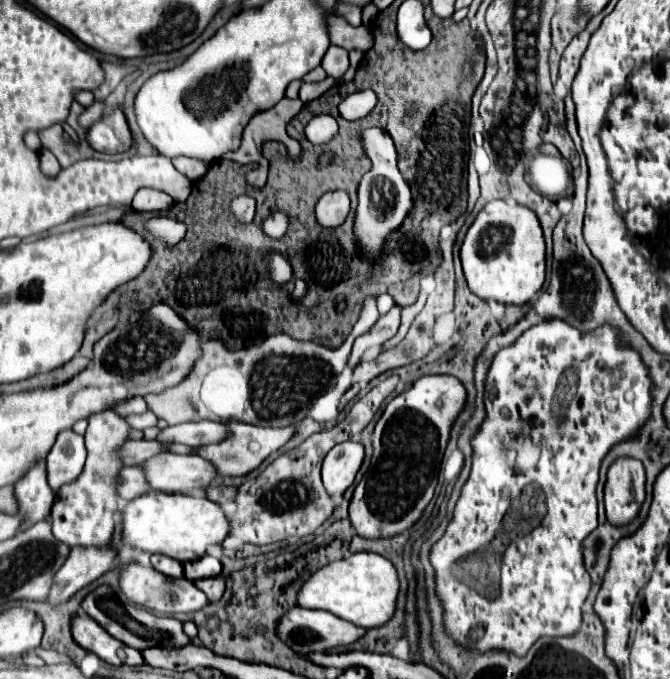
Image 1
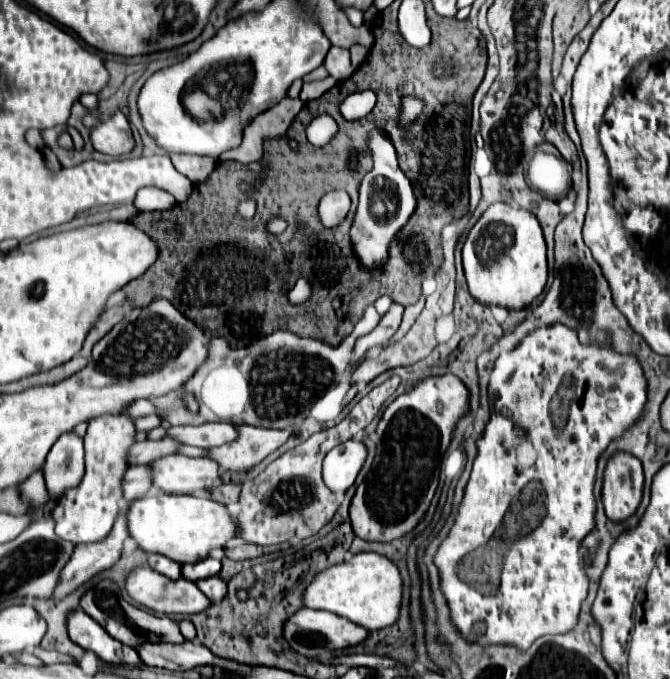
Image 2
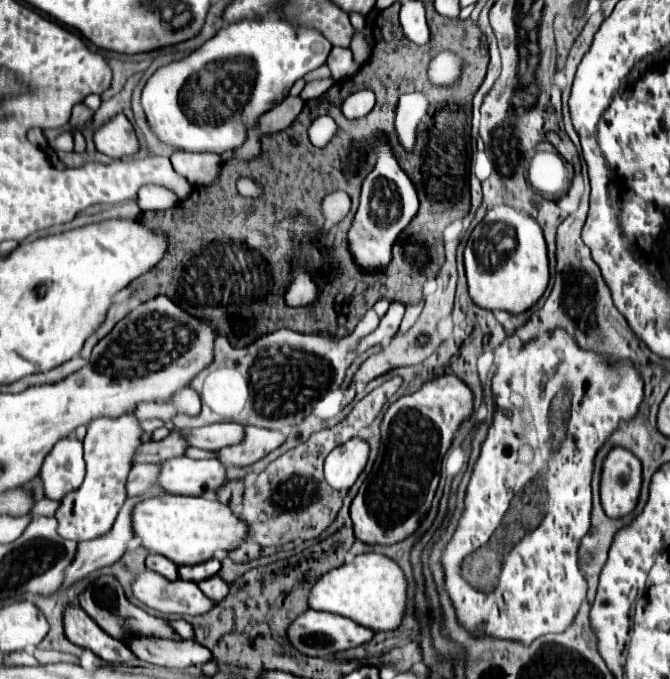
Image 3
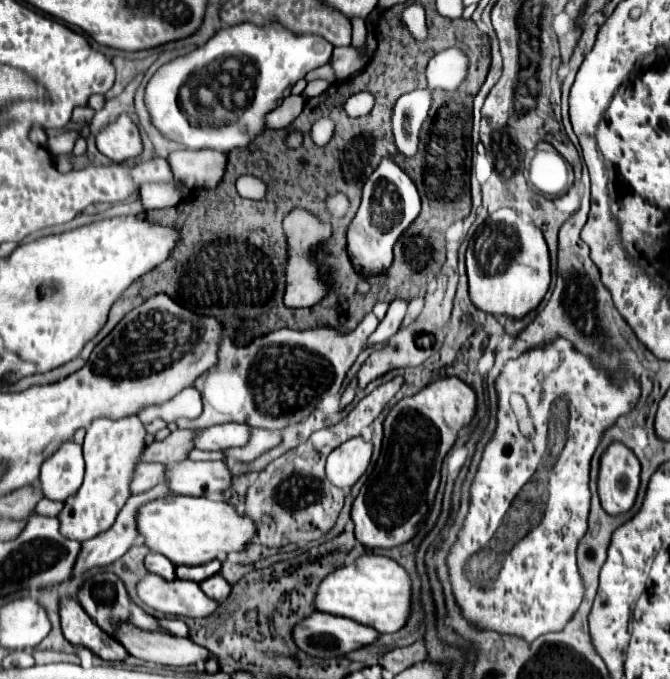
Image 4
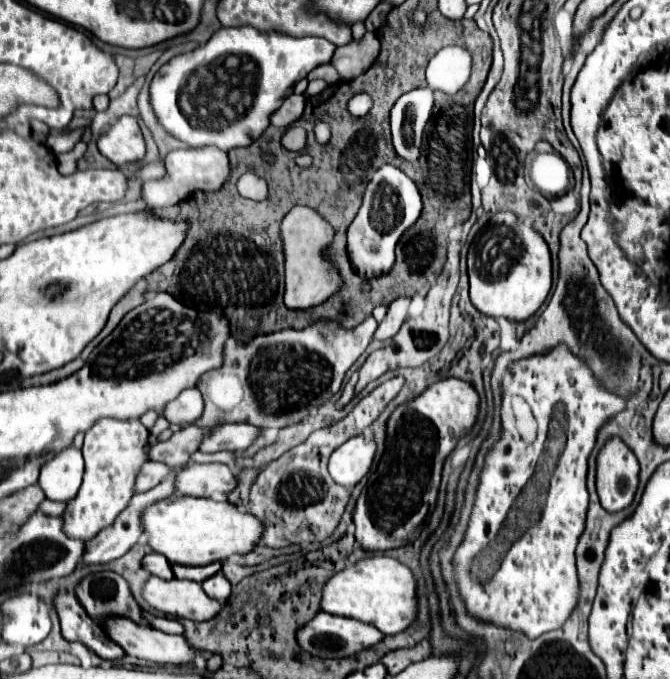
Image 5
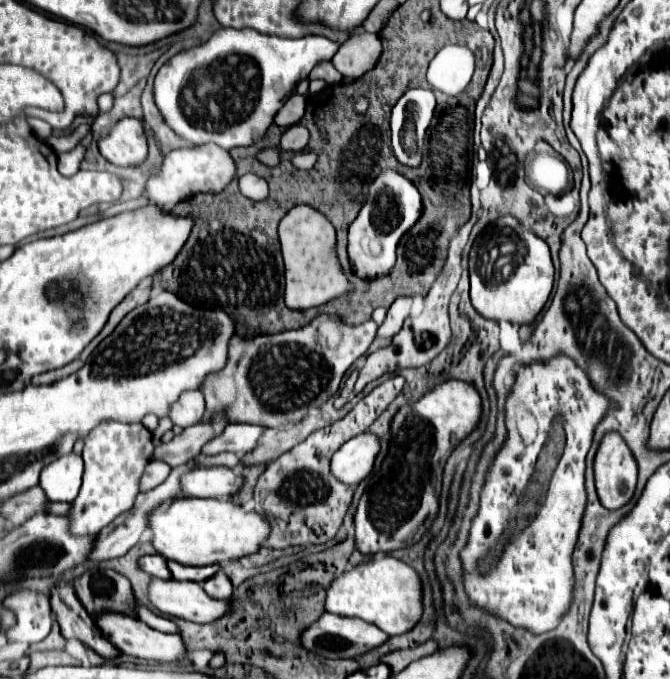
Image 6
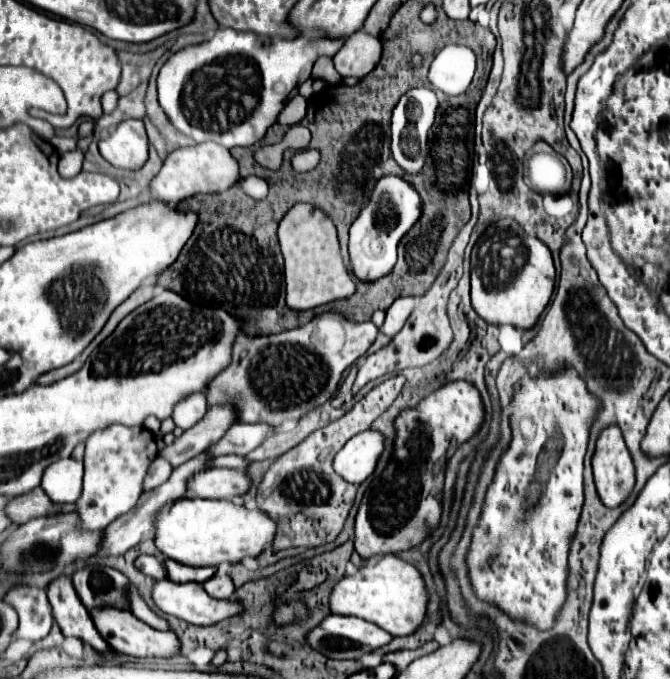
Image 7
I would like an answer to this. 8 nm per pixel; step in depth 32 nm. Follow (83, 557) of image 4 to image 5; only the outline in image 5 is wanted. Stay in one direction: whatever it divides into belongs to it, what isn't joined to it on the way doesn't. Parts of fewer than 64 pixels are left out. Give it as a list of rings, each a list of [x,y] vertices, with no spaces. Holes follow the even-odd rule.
[[[168,476],[164,482],[160,482],[156,488],[144,492],[144,494],[134,494],[128,508],[124,508],[124,512],[120,512],[120,516],[114,520],[114,524],[110,528],[104,528],[98,536],[94,536],[92,540],[86,542],[86,548],[84,548],[84,554],[82,554],[82,560],[78,564],[78,568],[84,568],[84,566],[90,566],[90,564],[108,564],[120,556],[124,556],[136,542],[138,538],[142,536],[142,528],[140,528],[140,516],[142,516],[142,510],[146,506],[150,506],[152,502],[158,502],[158,500],[164,500],[168,496],[174,494],[174,482],[172,482],[172,476]]]

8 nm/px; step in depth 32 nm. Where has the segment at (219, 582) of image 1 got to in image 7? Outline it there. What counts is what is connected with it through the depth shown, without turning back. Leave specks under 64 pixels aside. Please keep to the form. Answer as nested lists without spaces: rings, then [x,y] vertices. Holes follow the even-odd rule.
[[[214,574],[202,586],[212,598],[232,598],[232,594],[234,594],[234,584],[228,574]]]

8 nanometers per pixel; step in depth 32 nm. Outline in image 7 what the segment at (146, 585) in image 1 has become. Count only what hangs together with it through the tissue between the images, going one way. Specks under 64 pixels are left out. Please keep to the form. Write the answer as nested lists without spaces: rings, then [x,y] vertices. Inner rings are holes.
[[[156,580],[152,588],[152,600],[164,614],[200,626],[216,624],[240,612],[240,604],[232,600],[210,598],[198,582],[178,584],[172,580]]]

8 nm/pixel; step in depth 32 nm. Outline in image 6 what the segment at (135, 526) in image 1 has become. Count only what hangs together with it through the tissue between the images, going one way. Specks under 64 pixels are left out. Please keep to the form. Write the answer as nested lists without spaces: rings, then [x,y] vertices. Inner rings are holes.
[[[172,498],[156,506],[148,514],[148,528],[152,530],[152,546],[166,560],[186,566],[208,566],[224,560],[240,558],[258,552],[266,540],[270,526],[256,512],[244,512],[230,500],[210,498]]]

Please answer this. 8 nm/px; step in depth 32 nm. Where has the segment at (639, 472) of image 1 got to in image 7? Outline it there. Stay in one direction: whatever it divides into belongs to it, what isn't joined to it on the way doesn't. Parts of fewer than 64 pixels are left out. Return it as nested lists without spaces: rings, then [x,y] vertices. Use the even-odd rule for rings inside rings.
[[[618,426],[606,428],[600,434],[592,458],[592,468],[602,504],[608,508],[620,506],[636,484],[636,468]]]

